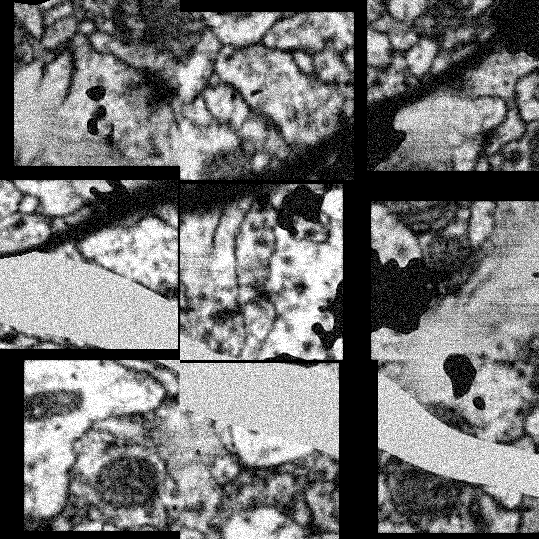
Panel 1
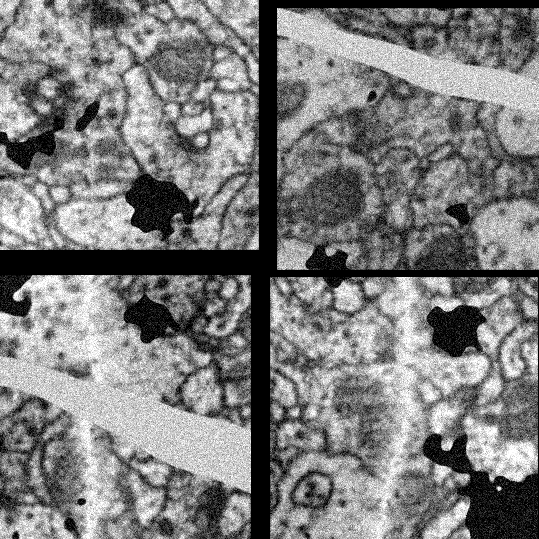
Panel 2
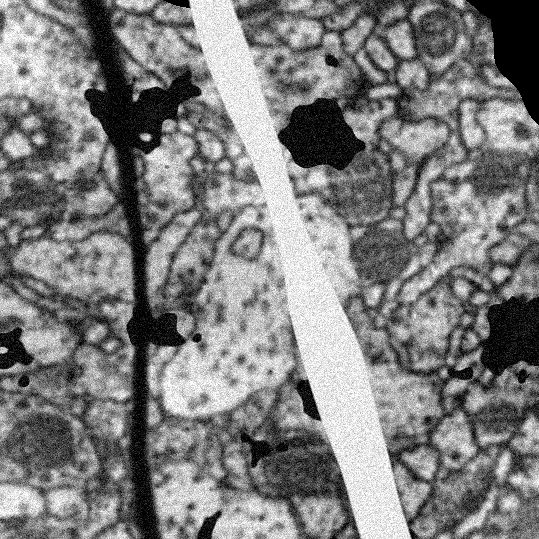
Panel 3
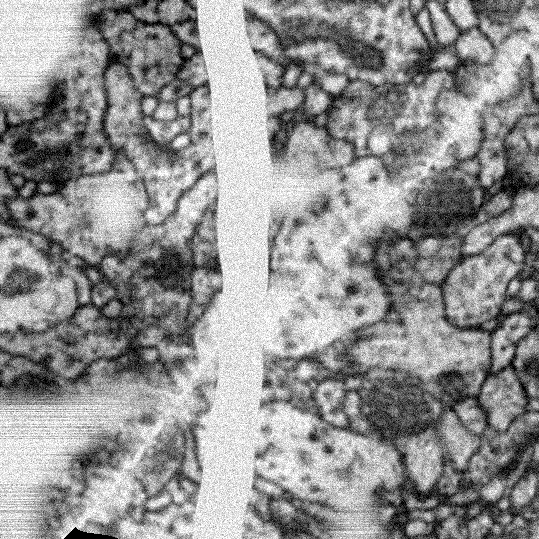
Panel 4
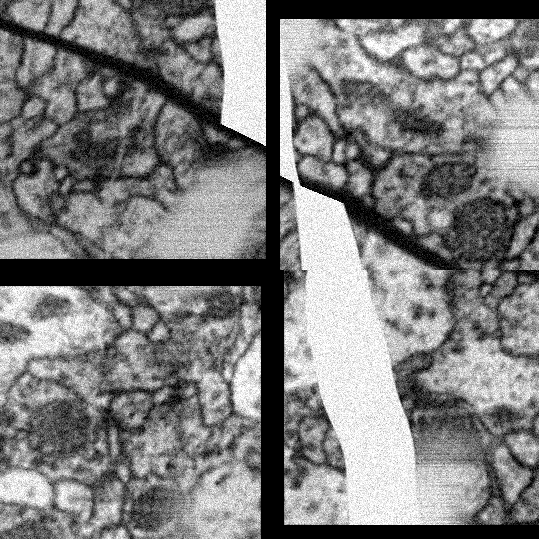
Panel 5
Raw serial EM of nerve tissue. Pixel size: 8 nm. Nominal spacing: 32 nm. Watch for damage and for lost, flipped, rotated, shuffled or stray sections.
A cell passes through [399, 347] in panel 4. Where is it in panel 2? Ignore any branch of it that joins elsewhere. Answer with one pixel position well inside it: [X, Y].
[149, 368]

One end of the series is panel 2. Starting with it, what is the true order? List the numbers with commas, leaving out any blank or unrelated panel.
2, 1, 3, 5, 4

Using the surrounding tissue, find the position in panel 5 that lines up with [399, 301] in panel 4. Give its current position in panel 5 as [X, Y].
[457, 327]

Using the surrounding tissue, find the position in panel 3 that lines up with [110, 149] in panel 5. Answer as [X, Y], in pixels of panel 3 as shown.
[56, 192]

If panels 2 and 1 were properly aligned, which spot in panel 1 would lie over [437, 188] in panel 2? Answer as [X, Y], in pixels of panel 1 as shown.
[185, 493]

